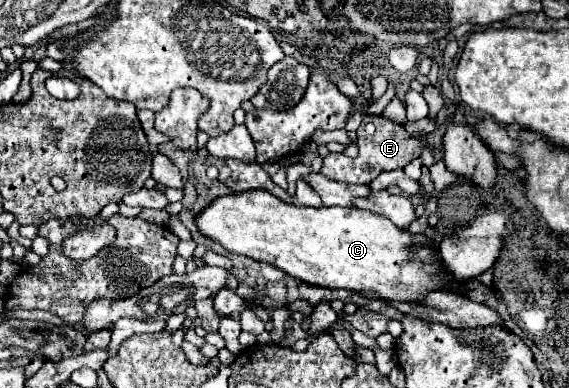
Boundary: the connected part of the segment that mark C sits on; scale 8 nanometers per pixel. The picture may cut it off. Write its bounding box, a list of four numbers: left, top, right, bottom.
[195,189,453,301]

